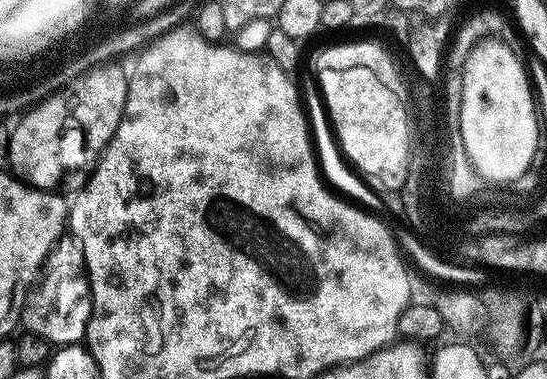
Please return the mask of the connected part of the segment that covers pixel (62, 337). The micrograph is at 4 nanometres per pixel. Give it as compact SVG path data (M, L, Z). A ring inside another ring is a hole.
M62 234L57 244L49 250L40 275L41 284L37 292L27 296L22 307L20 304L19 315L21 311L21 323L25 326L22 328L28 334L43 337L51 345L81 343L93 308L89 296L89 276L85 273L83 245L79 245L72 234Z

